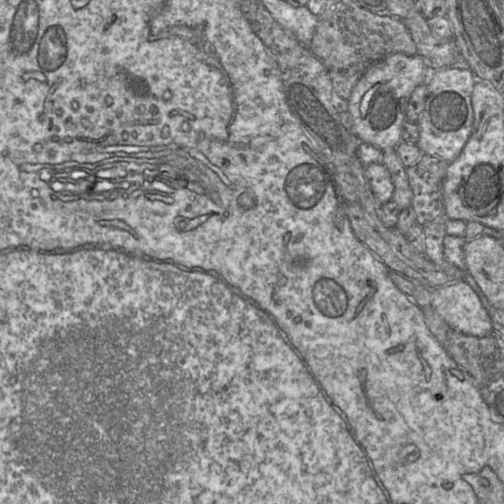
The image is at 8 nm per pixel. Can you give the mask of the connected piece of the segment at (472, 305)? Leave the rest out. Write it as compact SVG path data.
M451 282L431 290L431 306L447 324L471 336L492 333L489 314L466 282Z

